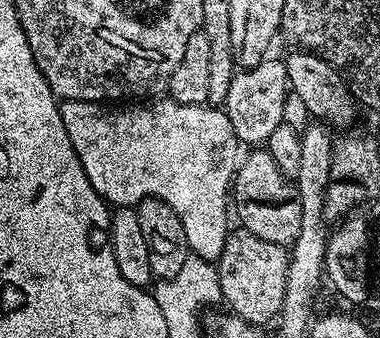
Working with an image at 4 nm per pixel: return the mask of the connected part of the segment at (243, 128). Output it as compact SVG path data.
M281 59L261 60L255 68L235 71L232 86L228 86L228 98L224 105L226 116L232 122L236 138L246 146L265 145L266 139L282 124L284 102L290 92L290 79L286 77L286 65Z

